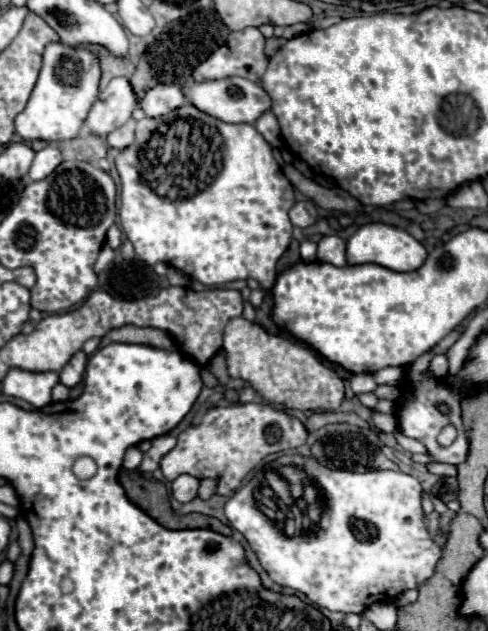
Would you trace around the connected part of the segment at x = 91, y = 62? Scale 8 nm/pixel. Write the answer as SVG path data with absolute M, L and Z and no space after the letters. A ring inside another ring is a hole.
M60 42L48 44L42 58L42 70L26 108L16 116L16 132L24 142L46 140L60 142L78 136L84 118L98 98L100 66L96 56L82 48L70 48Z

